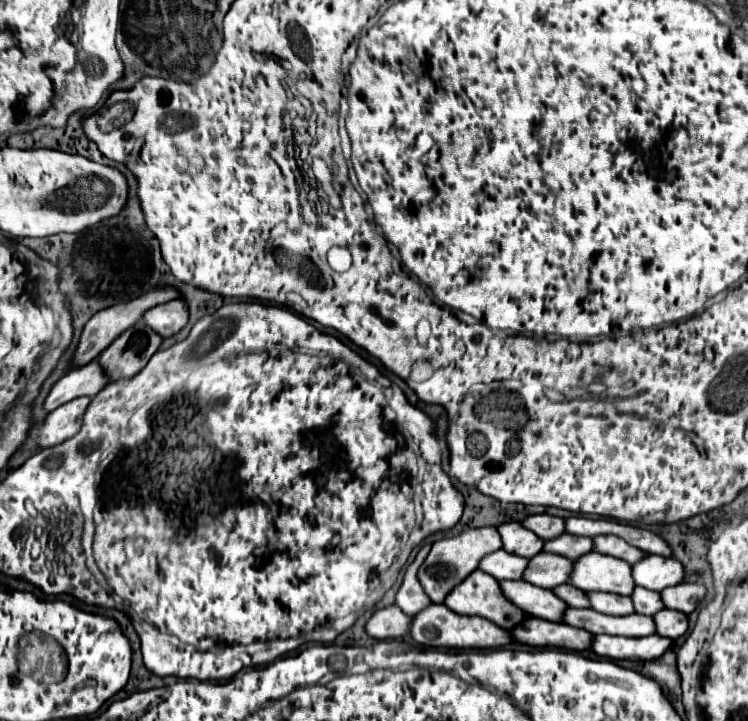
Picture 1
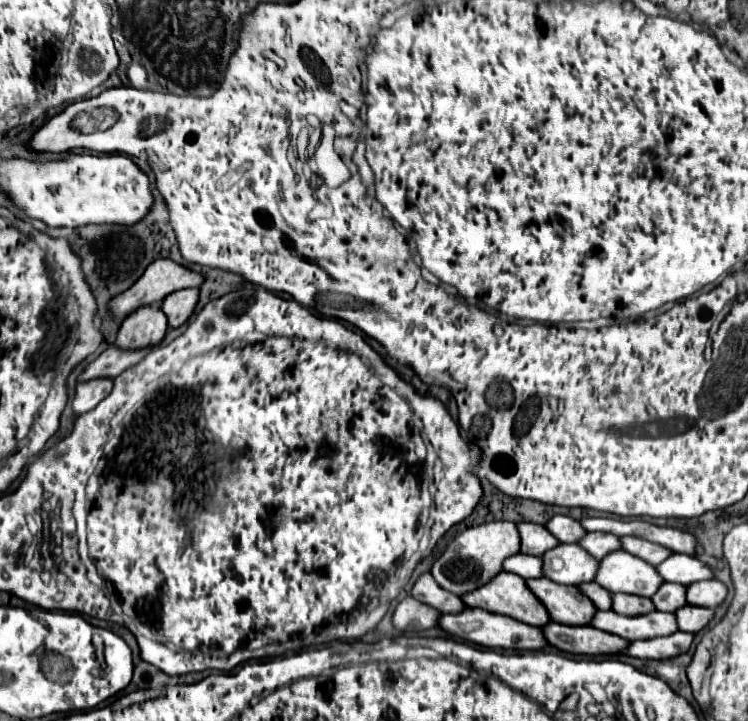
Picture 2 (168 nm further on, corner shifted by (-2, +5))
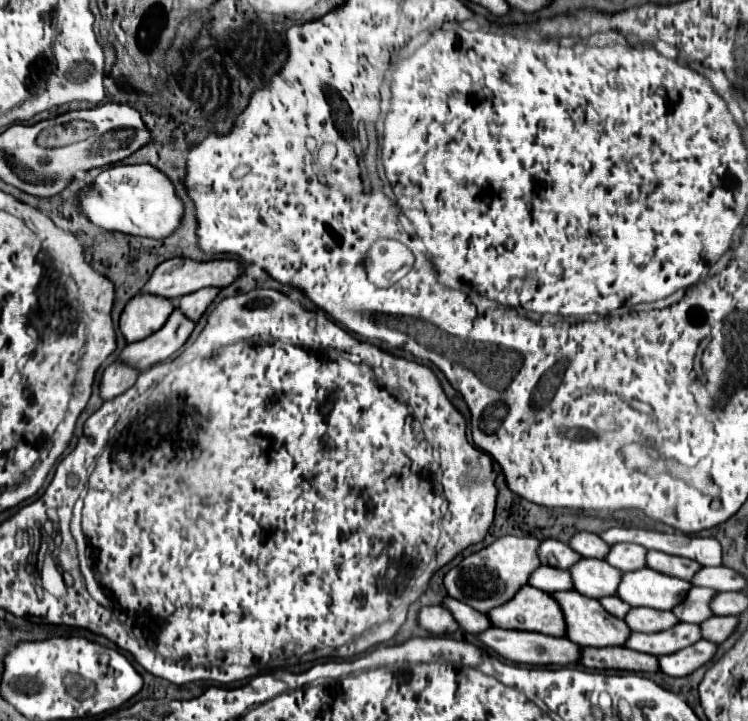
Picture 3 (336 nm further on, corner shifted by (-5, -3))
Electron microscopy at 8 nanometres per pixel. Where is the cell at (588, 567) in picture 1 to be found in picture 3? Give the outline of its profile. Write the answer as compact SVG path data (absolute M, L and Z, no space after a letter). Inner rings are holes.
M642 567L638 571L622 573L616 595L630 607L652 607L670 611L674 605L678 605L678 601L686 597L688 589L688 581L668 577L650 567Z

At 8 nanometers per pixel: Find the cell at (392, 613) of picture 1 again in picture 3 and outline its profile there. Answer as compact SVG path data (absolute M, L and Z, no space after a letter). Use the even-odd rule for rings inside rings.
M440 605L422 607L418 611L418 625L432 635L452 635L454 631L458 631L456 619Z

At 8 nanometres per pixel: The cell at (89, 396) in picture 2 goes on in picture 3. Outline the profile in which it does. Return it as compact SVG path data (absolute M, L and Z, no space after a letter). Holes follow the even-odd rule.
M112 363L104 369L100 379L100 399L110 401L118 395L122 395L126 389L130 389L138 379L136 371L130 371L130 367L118 367L118 363Z

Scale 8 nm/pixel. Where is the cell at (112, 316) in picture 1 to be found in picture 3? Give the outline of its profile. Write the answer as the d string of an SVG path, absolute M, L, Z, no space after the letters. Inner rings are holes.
M176 257L176 259L168 259L164 263L160 263L152 277L148 279L148 283L142 287L142 293L150 293L150 295L160 295L160 297L166 297L166 299L178 299L182 295L188 295L188 293L194 293L198 289L204 289L204 287L226 287L230 285L238 275L242 273L242 267L236 263L236 261L208 261L208 263L196 263L192 259L182 259L182 257Z

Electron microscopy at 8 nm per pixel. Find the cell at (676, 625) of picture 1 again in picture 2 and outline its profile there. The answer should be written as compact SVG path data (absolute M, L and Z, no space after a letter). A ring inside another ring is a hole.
M685 605L679 611L675 611L679 629L687 633L699 633L701 629L707 627L707 623L713 619L715 611L707 607L695 607L695 605Z

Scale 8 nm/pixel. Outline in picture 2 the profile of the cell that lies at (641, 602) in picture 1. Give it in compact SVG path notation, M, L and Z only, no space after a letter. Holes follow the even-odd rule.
M663 583L661 589L651 597L651 601L655 603L655 607L657 607L659 611L675 613L679 607L687 605L685 593L687 593L687 587L683 587L683 585L677 585L677 583Z

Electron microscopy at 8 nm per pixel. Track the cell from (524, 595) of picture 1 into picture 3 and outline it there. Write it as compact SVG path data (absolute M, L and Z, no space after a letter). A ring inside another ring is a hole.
M558 591L552 593L552 597L558 601L562 613L564 613L564 621L566 621L566 637L580 645L580 647L606 647L606 645L624 645L626 635L630 635L630 629L626 627L626 623L622 623L622 619L610 615L608 611L604 611L604 607L598 603L598 599L590 599L580 595L578 591Z

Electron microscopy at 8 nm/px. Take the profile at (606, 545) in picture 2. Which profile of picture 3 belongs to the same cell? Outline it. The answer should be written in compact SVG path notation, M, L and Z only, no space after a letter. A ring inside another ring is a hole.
M618 543L612 545L608 555L606 555L606 563L610 563L612 567L620 569L620 571L634 571L646 565L646 549L634 543Z

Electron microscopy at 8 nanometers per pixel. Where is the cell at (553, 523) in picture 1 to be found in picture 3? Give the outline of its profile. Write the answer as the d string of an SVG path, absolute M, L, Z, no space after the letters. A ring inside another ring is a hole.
M580 531L576 533L570 543L568 543L576 553L580 553L582 557L596 557L596 559L604 559L606 551L610 549L608 543L602 543L602 539L598 539L598 535L588 533L588 531Z

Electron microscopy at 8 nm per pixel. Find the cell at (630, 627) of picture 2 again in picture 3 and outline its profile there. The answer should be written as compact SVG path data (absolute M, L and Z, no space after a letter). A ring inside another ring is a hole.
M676 623L674 627L670 627L666 631L658 631L658 633L632 631L630 637L626 639L626 647L658 657L662 653L668 655L668 653L674 653L682 647L690 647L698 639L702 639L700 637L700 625Z

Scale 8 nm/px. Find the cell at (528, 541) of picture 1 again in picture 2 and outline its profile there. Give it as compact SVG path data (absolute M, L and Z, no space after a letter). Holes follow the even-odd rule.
M519 523L517 529L521 535L521 551L527 555L541 557L559 545L559 541L543 525Z

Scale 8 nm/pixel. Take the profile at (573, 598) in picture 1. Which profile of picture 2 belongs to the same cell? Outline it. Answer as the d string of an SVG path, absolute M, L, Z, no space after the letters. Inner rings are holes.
M591 581L591 583L583 583L579 587L597 605L597 609L601 609L601 611L609 611L611 609L611 593L607 589L599 587L599 583Z

